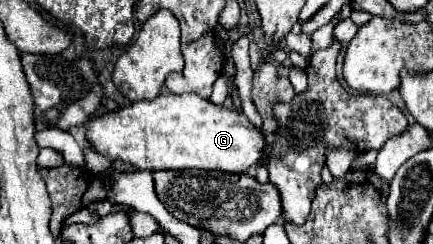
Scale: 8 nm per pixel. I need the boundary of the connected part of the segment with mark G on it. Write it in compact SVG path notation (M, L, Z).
M160 94L154 100L132 102L118 112L110 112L102 118L92 118L86 124L88 142L110 158L120 158L130 162L138 170L182 170L182 168L198 168L198 170L218 170L228 174L246 174L250 168L258 166L264 158L270 158L270 142L264 138L262 130L258 130L240 110L216 106L210 100L198 98L196 94Z

